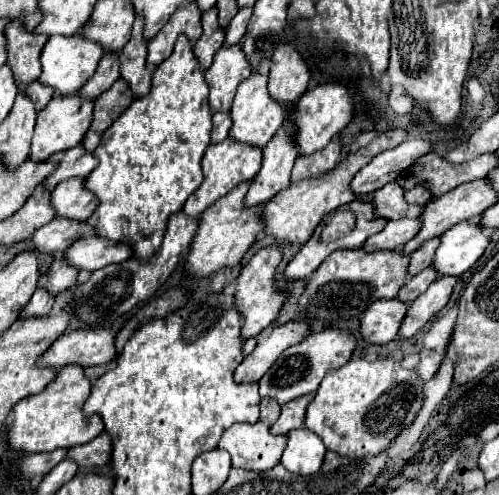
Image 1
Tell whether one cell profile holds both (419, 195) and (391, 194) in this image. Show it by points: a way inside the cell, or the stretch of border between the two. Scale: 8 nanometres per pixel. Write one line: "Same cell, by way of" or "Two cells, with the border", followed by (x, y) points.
Two cells, with the border (405, 191), (405, 200), (410, 205), (423, 206)

